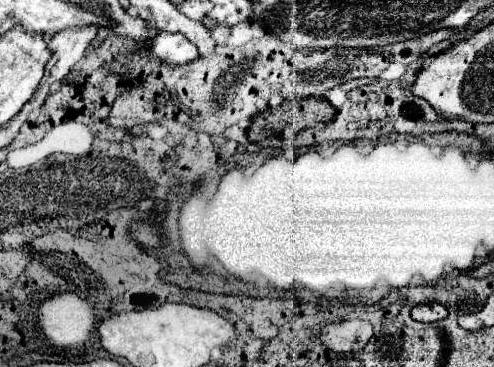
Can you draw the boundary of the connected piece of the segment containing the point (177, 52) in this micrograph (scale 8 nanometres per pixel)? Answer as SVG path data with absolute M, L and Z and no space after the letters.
M158 33L150 39L148 51L158 55L168 65L184 65L199 57L194 43L190 43L182 33Z

